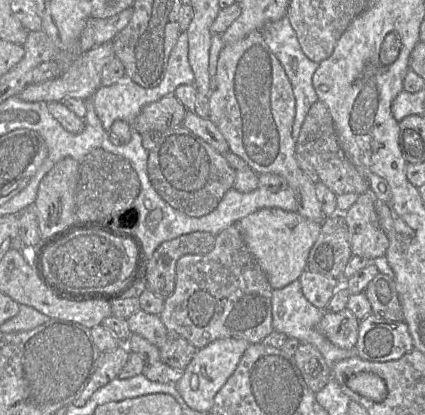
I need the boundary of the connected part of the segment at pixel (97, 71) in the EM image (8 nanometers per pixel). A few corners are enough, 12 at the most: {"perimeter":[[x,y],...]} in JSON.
{"perimeter":[[112,41],[79,56],[58,77],[28,84],[26,102],[86,100],[114,57]]}

